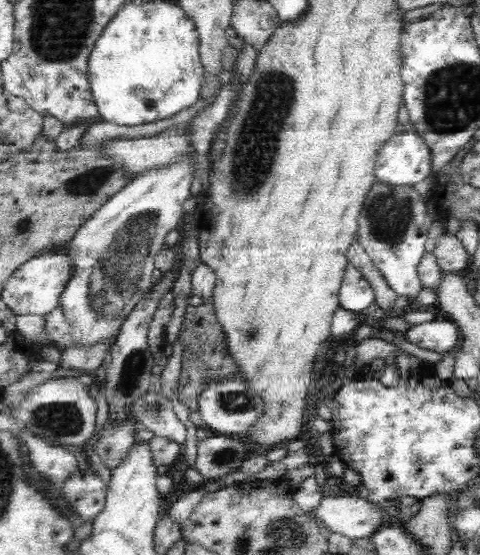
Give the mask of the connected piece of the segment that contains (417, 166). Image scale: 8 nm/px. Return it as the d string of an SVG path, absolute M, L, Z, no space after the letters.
M410 127L385 142L374 167L375 183L395 187L415 187L431 172L432 154Z

